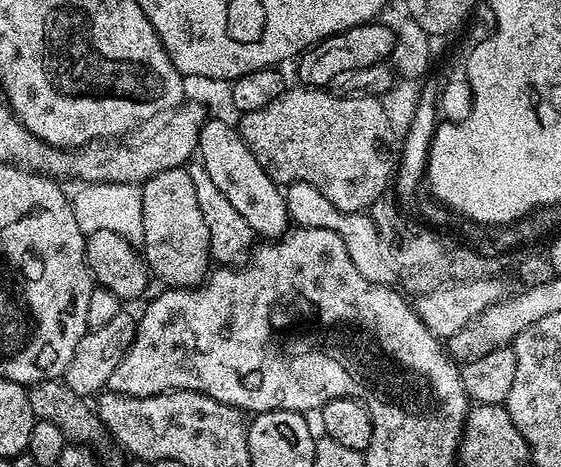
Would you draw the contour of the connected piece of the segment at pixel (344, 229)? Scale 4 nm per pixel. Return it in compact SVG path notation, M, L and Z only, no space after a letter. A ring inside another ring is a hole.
M295 183L288 185L285 201L288 206L290 221L300 228L307 229L330 229L343 238L347 254L355 268L369 281L388 283L390 278L385 269L379 265L380 246L382 241L376 230L376 224L372 215L358 212L343 212L329 202L327 196L311 186L310 183Z

